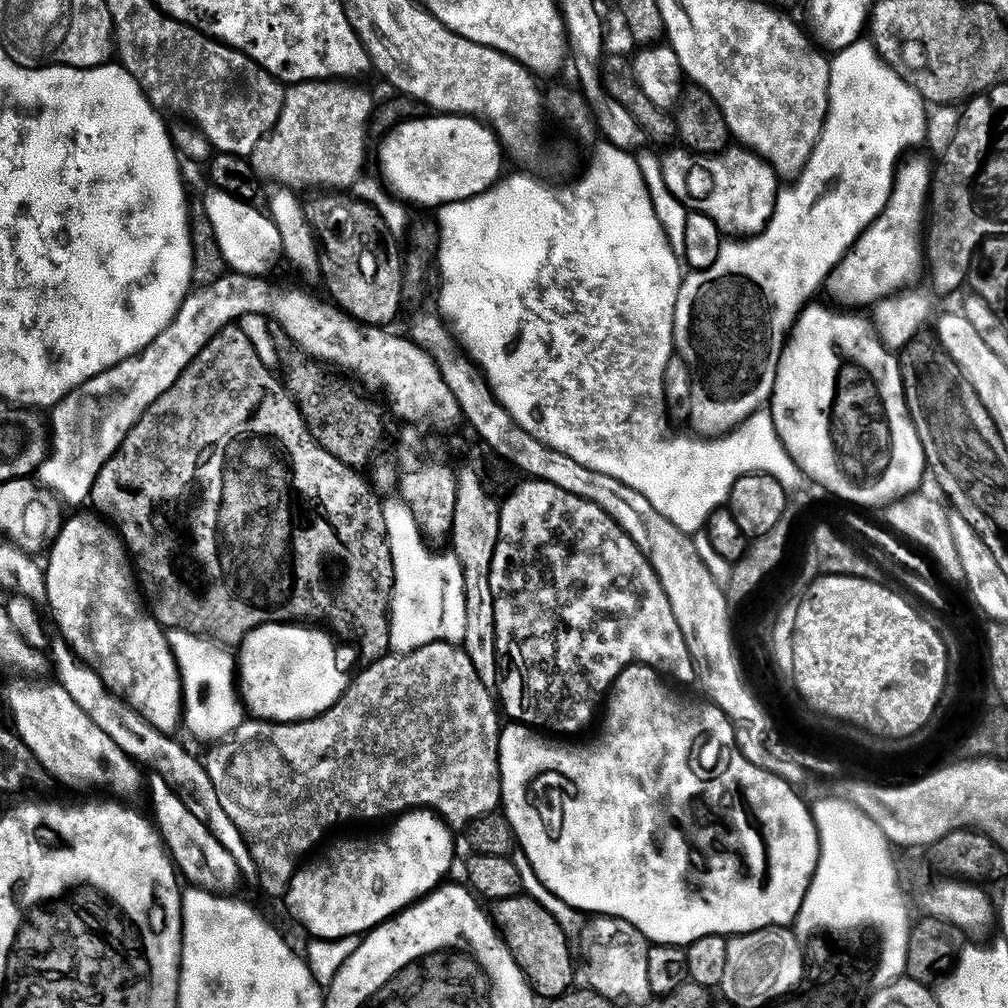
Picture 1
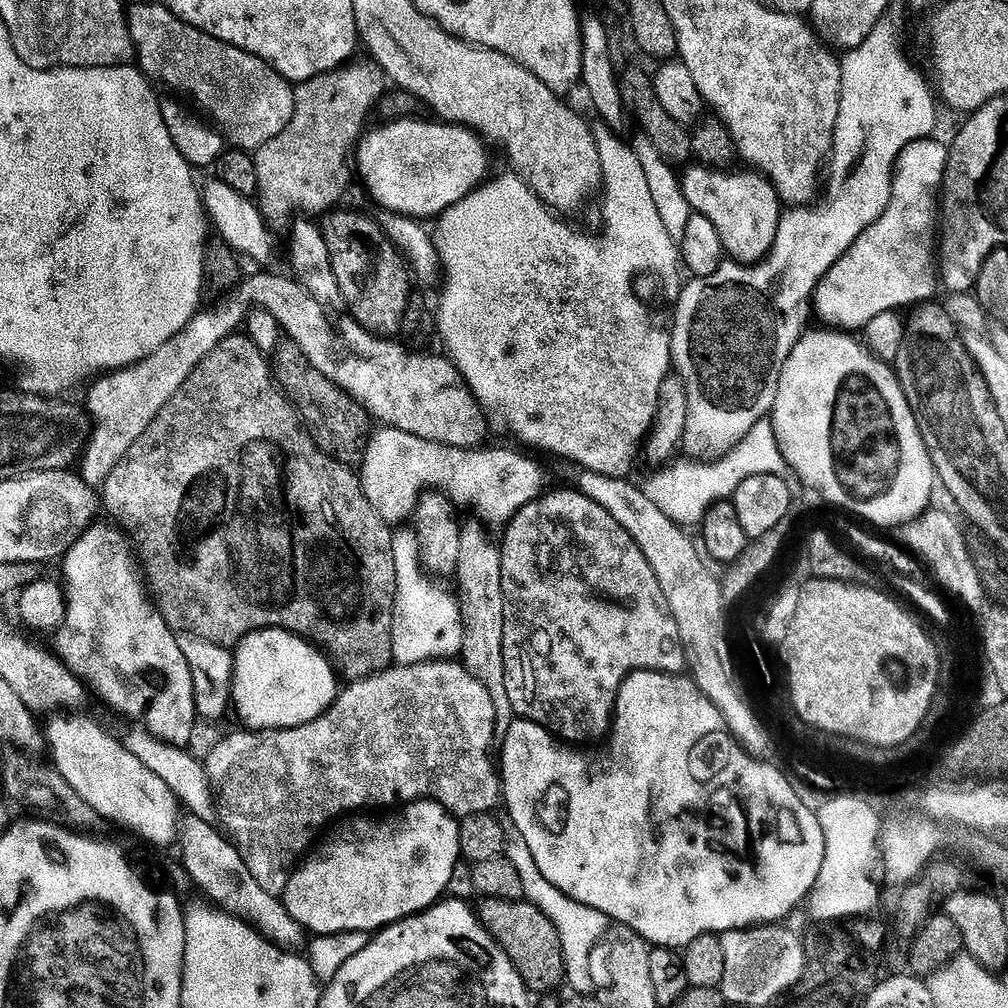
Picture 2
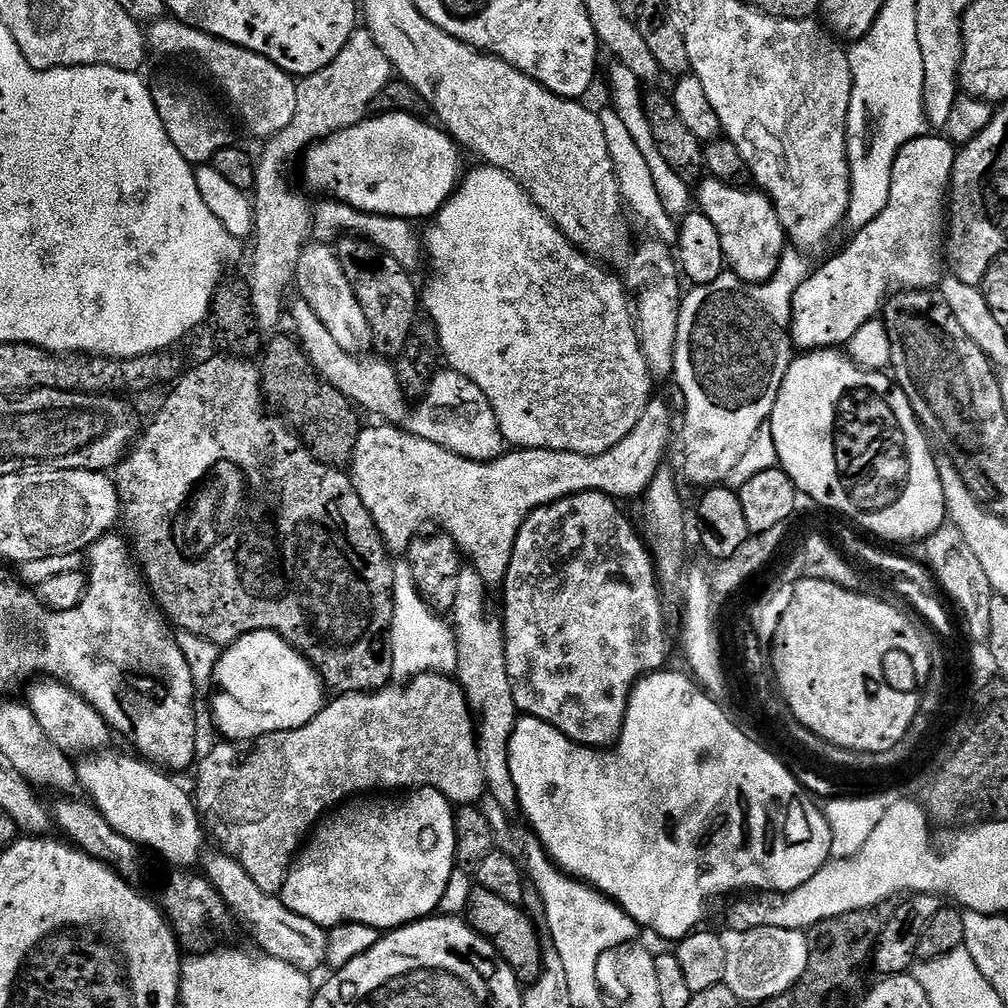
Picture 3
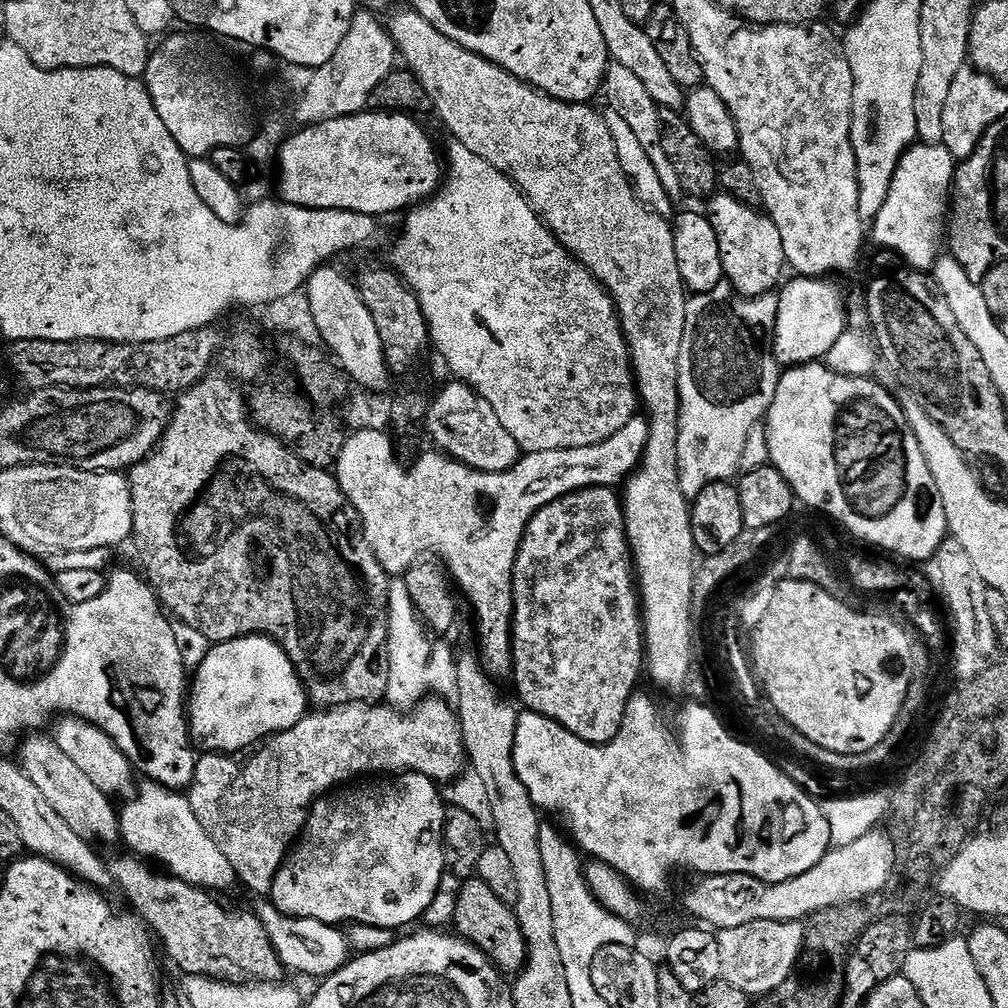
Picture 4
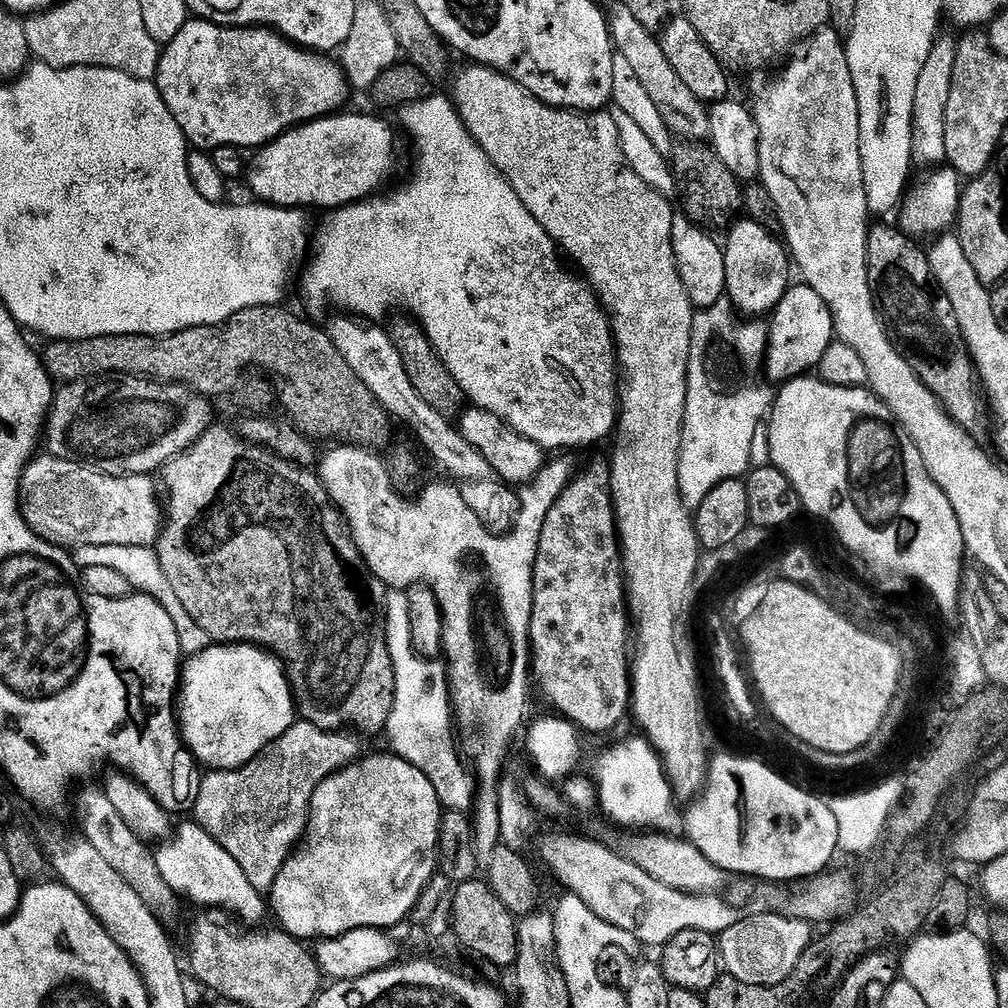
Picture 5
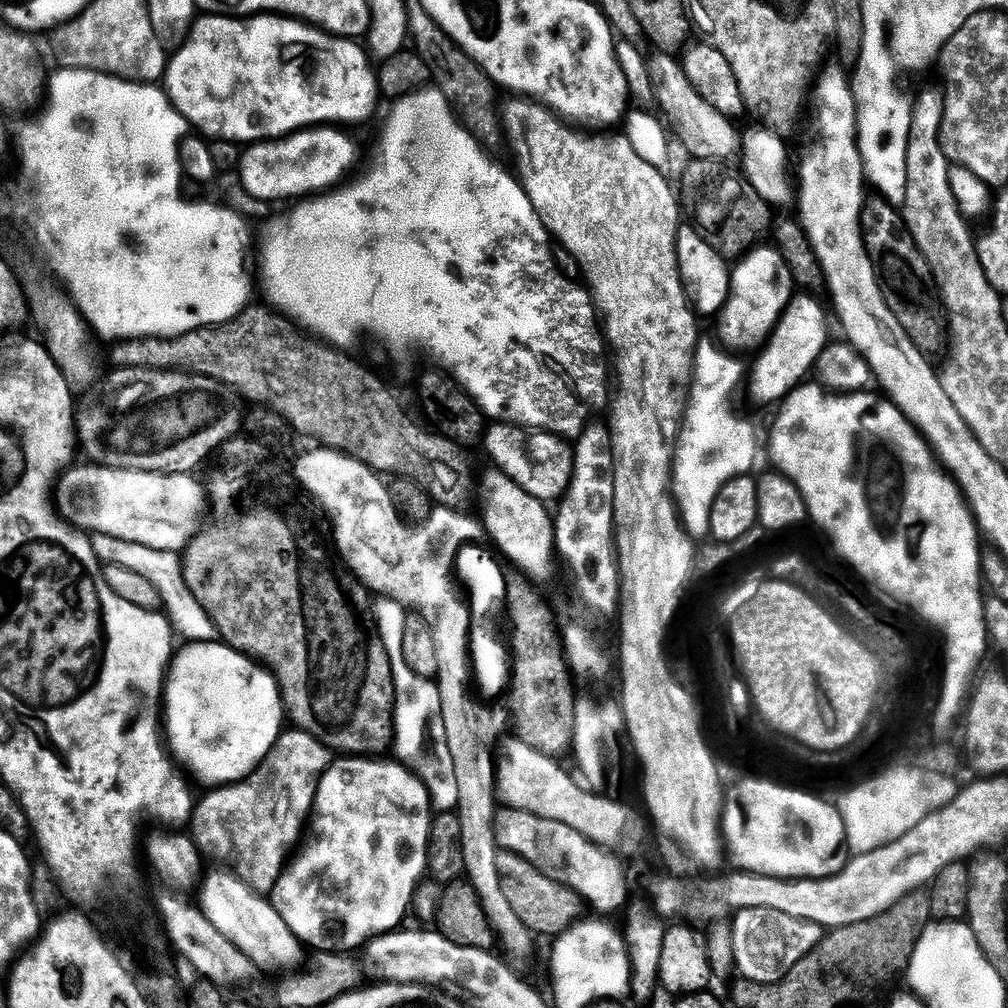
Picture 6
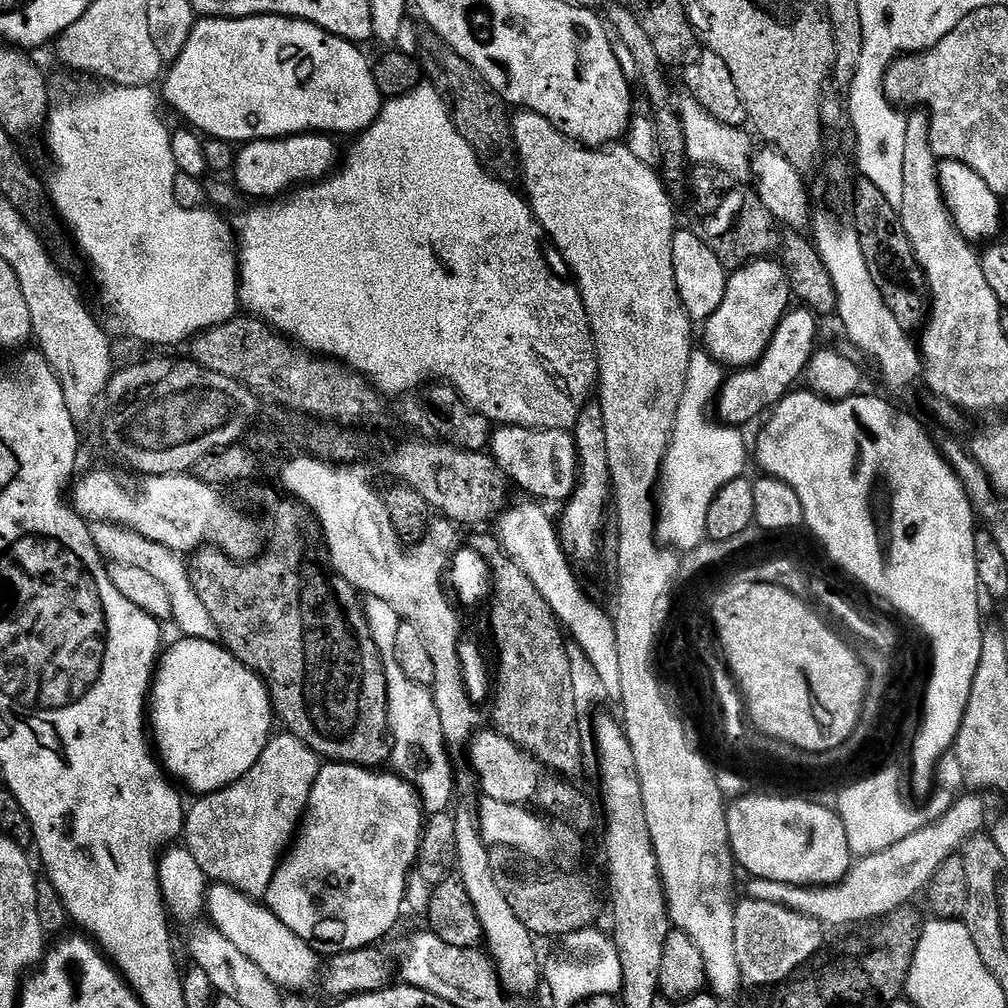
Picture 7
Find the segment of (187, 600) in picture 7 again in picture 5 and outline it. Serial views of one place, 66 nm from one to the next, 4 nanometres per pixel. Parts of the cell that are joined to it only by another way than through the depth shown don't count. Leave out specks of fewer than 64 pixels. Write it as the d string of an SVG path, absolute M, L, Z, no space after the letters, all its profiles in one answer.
M86 546L85 548L75 549L74 564L77 564L77 569L80 570L90 566L107 566L110 570L118 570L118 574L122 574L122 578L126 578L133 589L139 590L145 596L152 596L156 599L166 610L166 614L170 614L170 618L178 630L178 646L185 657L194 657L199 652L205 652L210 646L206 630L202 630L202 626L198 626L198 622L194 622L194 618L190 618L186 606L182 606L182 602L174 594L174 588L170 586L155 551L151 547Z

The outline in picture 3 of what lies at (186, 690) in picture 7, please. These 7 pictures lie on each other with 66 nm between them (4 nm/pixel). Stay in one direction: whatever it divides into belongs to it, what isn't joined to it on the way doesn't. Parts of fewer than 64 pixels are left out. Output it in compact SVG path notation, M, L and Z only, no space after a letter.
M251 632L231 641L221 651L212 694L212 720L224 735L221 737L228 742L251 742L271 732L289 732L292 728L301 728L316 717L326 703L326 689L319 672L297 648L291 648L273 632Z

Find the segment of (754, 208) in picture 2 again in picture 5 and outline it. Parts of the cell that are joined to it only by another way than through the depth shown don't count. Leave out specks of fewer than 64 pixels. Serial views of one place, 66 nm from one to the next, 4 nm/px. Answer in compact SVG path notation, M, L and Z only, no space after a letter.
M742 218L729 230L728 244L723 245L727 299L737 313L748 318L760 318L765 314L771 314L778 302L782 302L790 287L789 253L785 245L777 237L776 241L762 225L760 220Z

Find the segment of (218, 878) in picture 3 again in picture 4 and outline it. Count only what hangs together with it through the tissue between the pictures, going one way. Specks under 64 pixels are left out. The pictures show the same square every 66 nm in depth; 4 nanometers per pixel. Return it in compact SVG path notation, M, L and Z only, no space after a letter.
M260 902L260 905L255 905L254 911L270 934L270 942L289 973L301 972L304 976L327 978L348 963L349 937L337 925L318 922L314 918L287 916L285 912L279 912L271 902Z

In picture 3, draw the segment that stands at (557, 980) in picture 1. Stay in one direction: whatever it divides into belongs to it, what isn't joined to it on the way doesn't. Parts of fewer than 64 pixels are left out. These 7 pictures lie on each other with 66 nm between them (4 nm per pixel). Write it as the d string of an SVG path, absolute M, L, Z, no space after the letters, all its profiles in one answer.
M479 886L473 889L468 896L468 923L478 935L485 936L496 947L510 970L514 970L521 985L529 986L535 983L543 970L544 962L544 944L536 933L536 924L532 921L535 919L519 904L506 902L506 898L498 898L498 894L490 894L490 890Z

